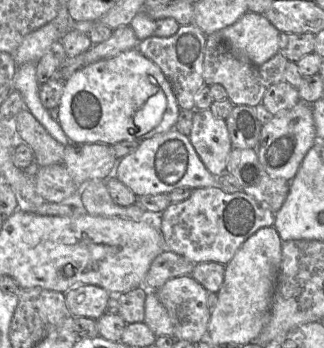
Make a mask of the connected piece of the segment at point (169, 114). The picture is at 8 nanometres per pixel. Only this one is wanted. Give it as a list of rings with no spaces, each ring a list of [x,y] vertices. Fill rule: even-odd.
[[[137,48],[77,70],[66,82],[58,122],[72,143],[144,141],[174,129],[180,107],[161,69]]]

